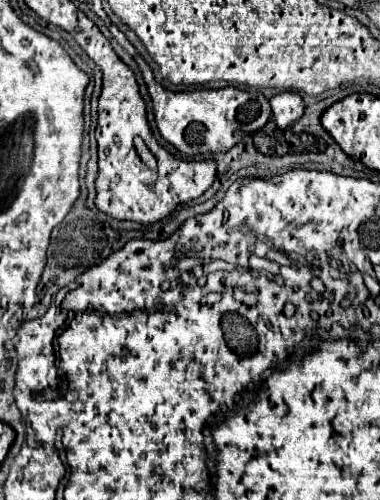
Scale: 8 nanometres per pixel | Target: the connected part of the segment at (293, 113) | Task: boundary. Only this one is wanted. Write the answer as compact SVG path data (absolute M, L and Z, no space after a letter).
M294 92L276 94L274 98L270 98L270 106L272 106L272 120L276 122L278 128L288 128L304 114L304 102Z

